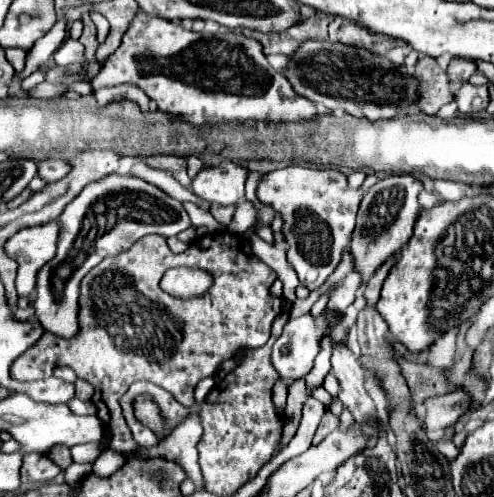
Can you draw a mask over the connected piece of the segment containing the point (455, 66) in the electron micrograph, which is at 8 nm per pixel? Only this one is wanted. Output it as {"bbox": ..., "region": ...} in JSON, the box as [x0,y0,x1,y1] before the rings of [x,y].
{"bbox":[447,58,477,84],"region":[[[451,58],[449,68],[447,68],[447,76],[449,76],[451,84],[465,84],[475,70],[477,70],[475,62],[463,60],[463,58]]]}

